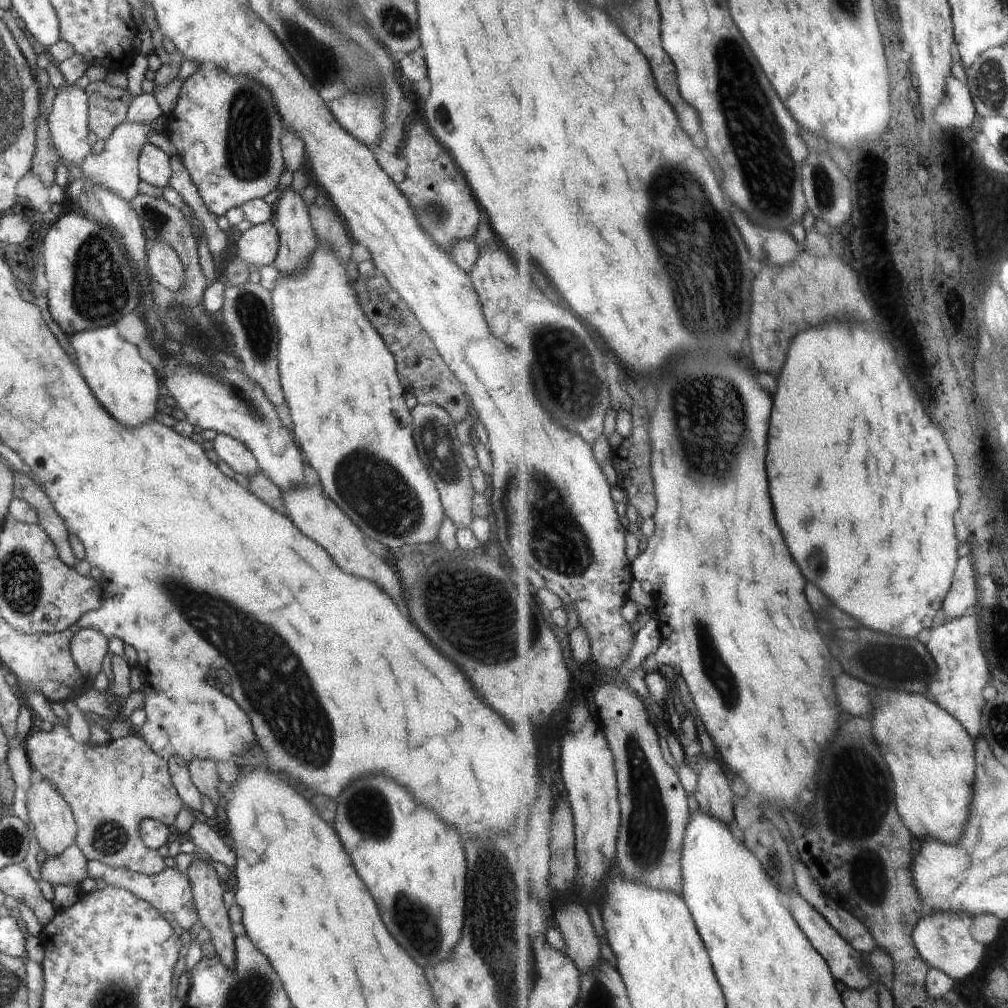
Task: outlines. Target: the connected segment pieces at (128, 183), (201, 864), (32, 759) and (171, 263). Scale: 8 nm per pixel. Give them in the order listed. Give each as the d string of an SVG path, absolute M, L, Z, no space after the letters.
M165 118L156 120L151 125L141 125L124 121L118 125L111 134L111 137L105 141L105 149L96 156L88 156L81 162L81 168L90 183L103 186L110 189L120 198L130 202L136 195L140 194L139 184L141 181L139 175L139 156L143 146L148 142L148 134L159 129L164 131Z
M198 859L192 862L187 867L186 873L187 880L191 884L193 905L197 910L197 916L204 928L210 932L210 942L214 944L214 948L217 955L221 958L222 964L226 966L226 968L231 969L235 963L235 935L232 933L231 920L229 919L227 909L224 907L224 901L222 899L222 895L226 890L225 885L216 874L216 869L214 869L212 863L208 863L204 859Z
M64 722L54 725L49 732L28 734L23 740L29 764L38 775L46 779L69 804L77 824L75 843L87 860L97 860L112 868L125 868L141 875L157 875L165 869L164 859L157 850L148 848L141 839L140 825L144 819L158 819L173 829L176 816L183 809L182 800L175 789L168 763L146 744L142 737L128 734L112 739L108 744L78 743Z
M151 241L152 248L147 251L147 272L151 278L171 291L182 291L185 287L186 273L180 257L162 241Z

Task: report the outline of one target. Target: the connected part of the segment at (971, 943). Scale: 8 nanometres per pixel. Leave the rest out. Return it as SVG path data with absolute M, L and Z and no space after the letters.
M934 912L932 916L923 918L915 928L915 938L920 954L927 960L927 963L938 968L954 979L966 978L974 974L988 952L987 944L976 942L974 935L974 922L966 916L952 916L952 912Z

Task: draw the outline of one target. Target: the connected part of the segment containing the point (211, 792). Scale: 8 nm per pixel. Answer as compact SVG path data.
M192 759L188 763L192 784L217 807L220 800L218 784L221 779L216 771L216 765L212 759Z

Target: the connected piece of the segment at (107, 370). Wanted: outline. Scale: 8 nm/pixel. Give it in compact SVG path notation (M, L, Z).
M114 325L70 331L68 336L78 357L81 375L98 399L98 402L120 423L136 428L154 421L159 399L160 381L155 368L139 353L139 348L120 338Z

